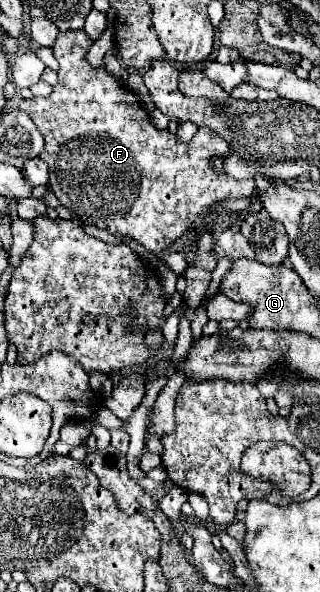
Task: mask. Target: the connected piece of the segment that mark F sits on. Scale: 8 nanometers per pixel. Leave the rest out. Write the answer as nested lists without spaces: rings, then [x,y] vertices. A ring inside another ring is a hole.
[[[82,29],[60,33],[52,47],[54,57],[60,63],[54,91],[46,99],[22,99],[18,105],[30,115],[44,137],[46,145],[40,159],[44,159],[50,169],[48,187],[74,217],[114,235],[130,235],[146,249],[158,253],[182,237],[208,205],[224,199],[250,197],[254,193],[254,181],[236,181],[210,169],[210,157],[214,157],[214,153],[224,155],[230,151],[222,137],[208,127],[200,127],[190,143],[180,143],[174,133],[156,129],[148,111],[142,109],[138,97],[130,89],[116,81],[104,65],[92,67],[88,63],[86,53],[90,45],[92,39]]]

